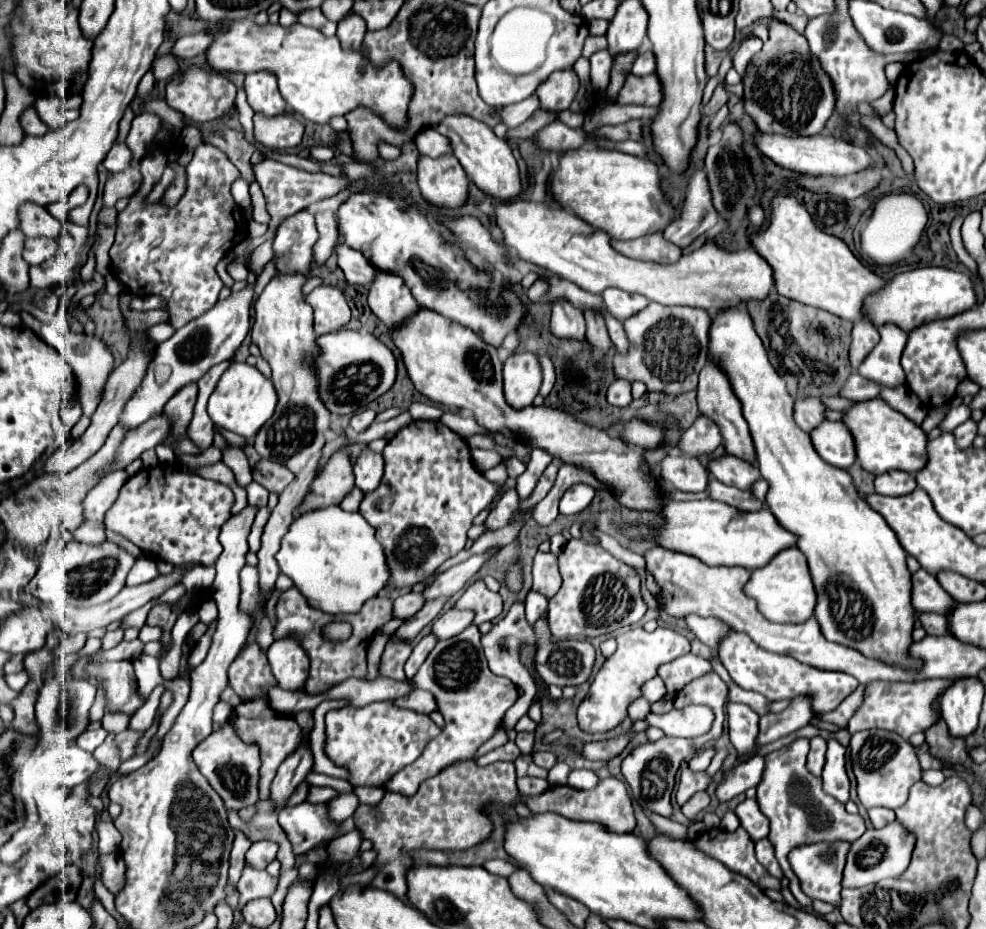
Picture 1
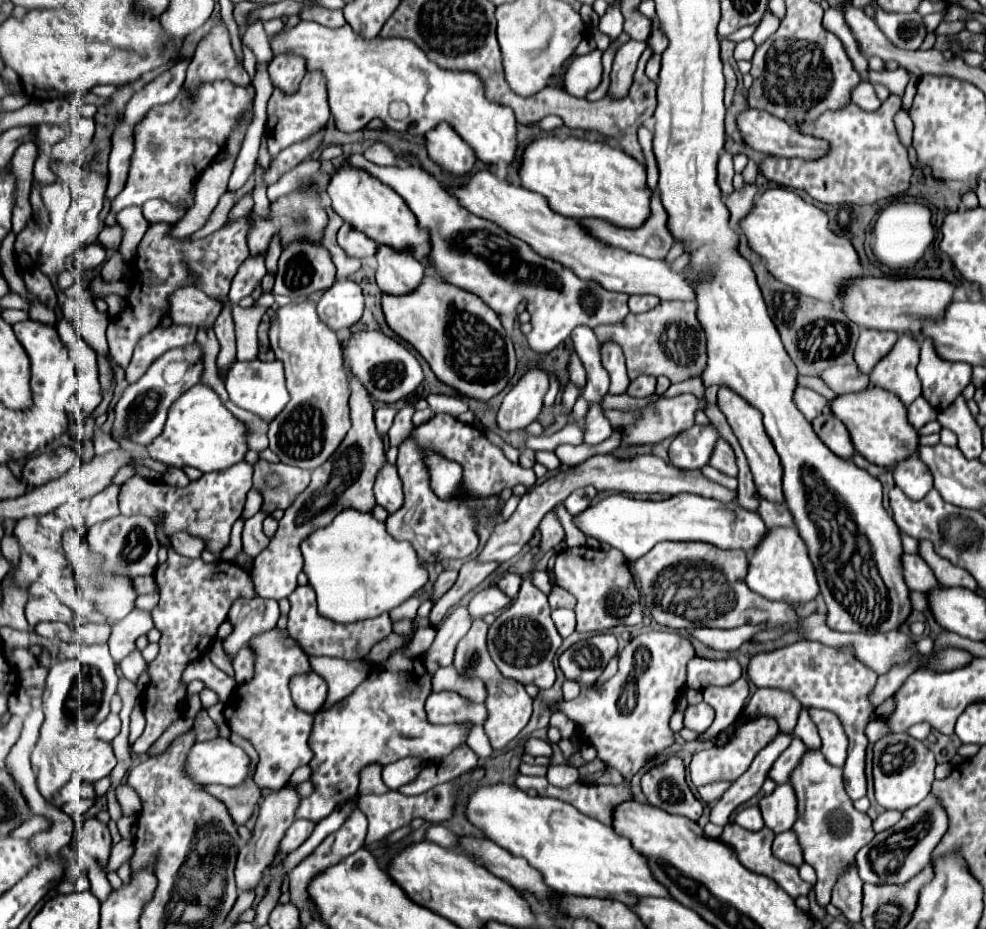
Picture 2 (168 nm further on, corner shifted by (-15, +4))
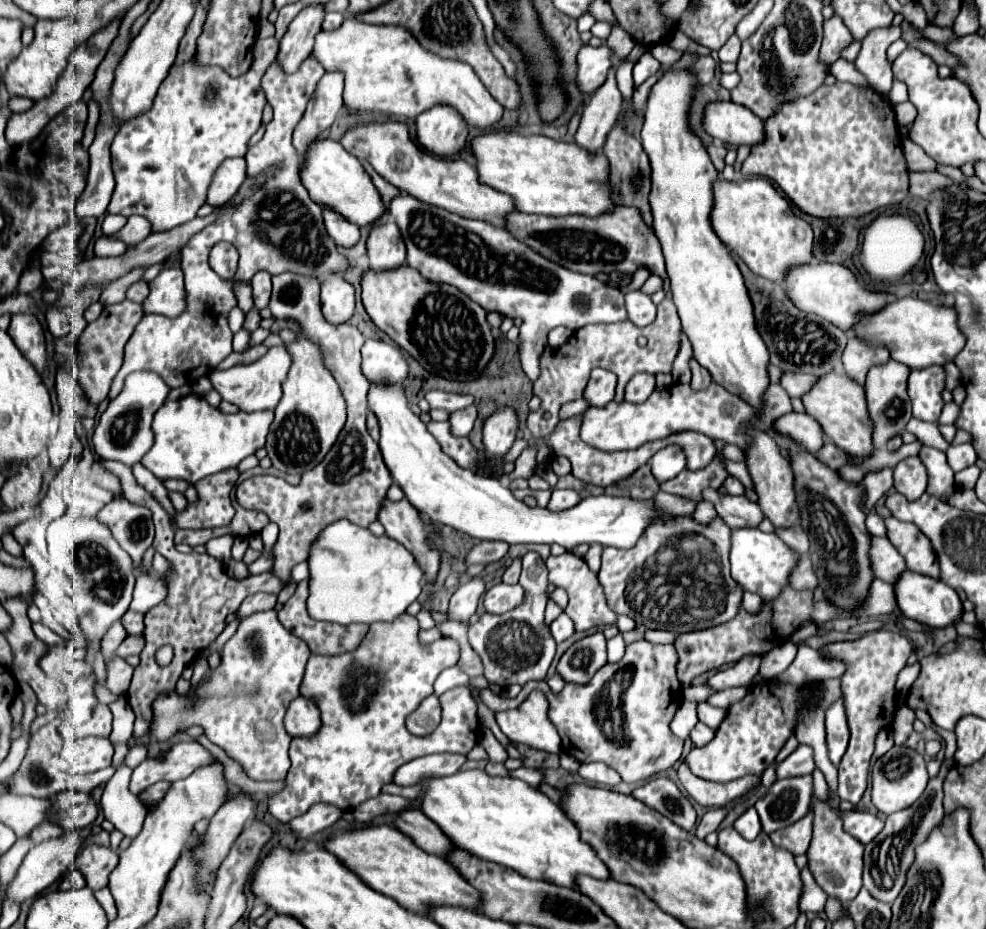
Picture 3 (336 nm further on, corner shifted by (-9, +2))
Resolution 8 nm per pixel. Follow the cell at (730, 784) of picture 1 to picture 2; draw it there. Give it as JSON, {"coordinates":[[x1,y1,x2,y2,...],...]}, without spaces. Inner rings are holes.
{"coordinates":[[795,736,793,742,791,742,791,746,775,760,775,764,773,764,771,772,769,772,769,778,771,778,775,784,787,782,789,776,791,776,791,772,799,766,799,762,801,762,801,758,803,758,805,752,807,752,807,746,803,744,801,738]]}

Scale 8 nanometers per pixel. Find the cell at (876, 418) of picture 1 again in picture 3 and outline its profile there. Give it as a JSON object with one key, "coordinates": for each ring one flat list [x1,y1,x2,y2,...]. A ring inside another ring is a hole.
{"coordinates":[[829,372,821,376,821,380,813,386,809,394,803,396,803,404,809,416,813,416,821,426,827,438,835,442,837,448,845,450,851,456,857,458,871,458,873,448,873,420,869,420,867,400,865,400,865,388,857,382,849,380,845,374]]}

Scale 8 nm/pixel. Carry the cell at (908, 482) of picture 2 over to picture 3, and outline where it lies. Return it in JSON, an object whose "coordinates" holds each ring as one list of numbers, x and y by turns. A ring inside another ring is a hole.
{"coordinates":[[917,456,905,458,895,466,895,490,907,500,917,500,927,488,927,472]]}

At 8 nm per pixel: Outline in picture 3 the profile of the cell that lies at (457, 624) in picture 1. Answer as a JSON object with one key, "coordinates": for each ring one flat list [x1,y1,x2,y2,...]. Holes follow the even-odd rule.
{"coordinates":[[495,584,483,596,483,606,491,614,505,614,523,600,523,588,519,584]]}

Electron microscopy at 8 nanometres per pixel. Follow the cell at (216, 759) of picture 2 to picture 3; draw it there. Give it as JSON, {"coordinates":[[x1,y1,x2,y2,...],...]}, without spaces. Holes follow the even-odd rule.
{"coordinates":[[195,740,177,742,171,746,165,760,147,758,145,762,141,762,133,770,129,790,133,794,141,794,145,788,149,788,151,784,155,784,159,780,177,782,181,778,191,776,197,768,201,768,205,764,215,764,215,762,217,762,217,758,207,748,203,748,199,742,195,742]]}

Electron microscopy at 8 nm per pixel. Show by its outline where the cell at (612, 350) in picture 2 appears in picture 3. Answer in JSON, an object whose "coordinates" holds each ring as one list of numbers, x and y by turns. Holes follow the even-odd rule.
{"coordinates":[[593,370,589,384,583,392,583,398,591,406,605,406,615,398,615,386,617,386,617,376,613,376,613,372]]}

